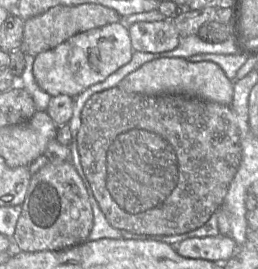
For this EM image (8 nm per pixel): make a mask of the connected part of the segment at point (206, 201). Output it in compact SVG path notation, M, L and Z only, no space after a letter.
M115 86L93 94L80 119L80 163L112 227L135 234L184 234L202 227L221 208L241 161L239 130L229 105L180 94L129 93Z

